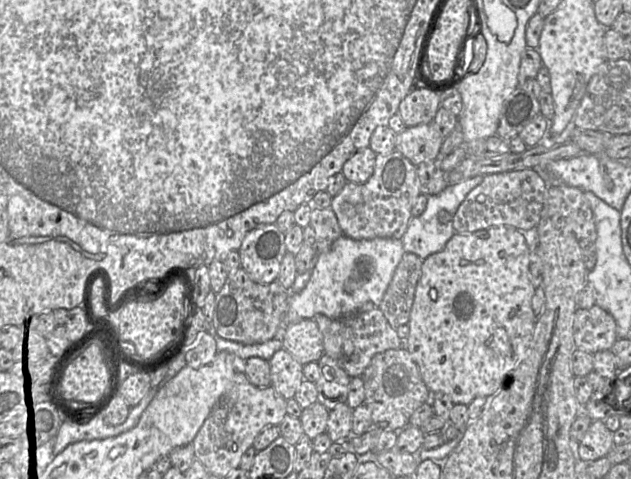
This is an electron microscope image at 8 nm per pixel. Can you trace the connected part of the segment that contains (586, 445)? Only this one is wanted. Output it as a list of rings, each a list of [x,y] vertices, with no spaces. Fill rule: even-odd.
[[[594,420],[582,439],[575,444],[576,455],[580,462],[607,457],[613,448],[614,432],[604,424],[604,420]]]

